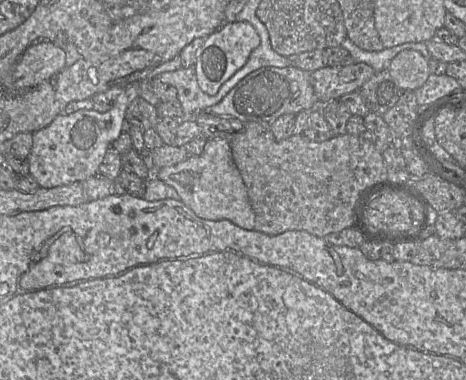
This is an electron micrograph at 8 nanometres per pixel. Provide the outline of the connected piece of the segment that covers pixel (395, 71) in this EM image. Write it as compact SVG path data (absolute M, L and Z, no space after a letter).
M405 49L398 53L392 59L388 70L402 91L415 91L422 87L431 74L428 60L413 49Z

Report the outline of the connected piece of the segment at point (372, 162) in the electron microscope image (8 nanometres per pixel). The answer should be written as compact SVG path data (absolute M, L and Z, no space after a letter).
M250 121L245 122L244 129L231 139L230 145L233 153L233 160L242 176L253 211L255 213L255 230L265 234L277 235L288 230L304 230L313 235L325 237L328 234L340 232L346 228L349 228L352 222L352 207L359 191L373 182L388 177L383 154L376 148L373 141L368 137L355 136L345 133L342 135L334 135L332 138L323 142L315 142L309 140L304 135L293 134L287 139L276 140L271 130L271 123Z

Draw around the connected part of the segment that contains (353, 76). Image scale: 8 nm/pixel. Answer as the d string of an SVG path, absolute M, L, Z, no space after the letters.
M361 62L342 67L325 66L311 72L318 105L338 100L343 95L358 91L375 73L370 65Z

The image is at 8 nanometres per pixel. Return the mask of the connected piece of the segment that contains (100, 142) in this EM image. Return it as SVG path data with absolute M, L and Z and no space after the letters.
M131 83L125 86L124 92L109 111L81 109L71 114L59 114L47 127L34 132L33 145L28 157L30 175L40 187L55 188L84 182L99 174L99 167L106 152L113 141L126 130L126 111L137 97L138 83Z

